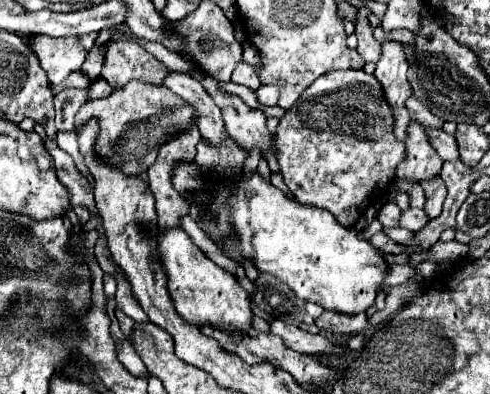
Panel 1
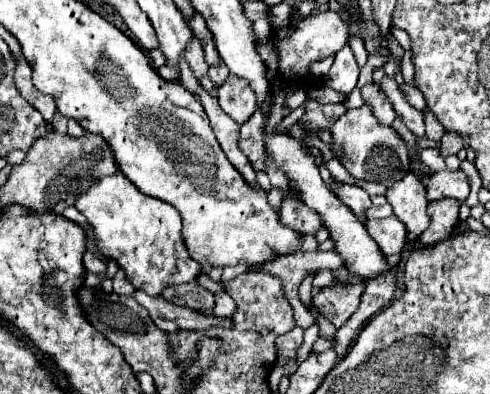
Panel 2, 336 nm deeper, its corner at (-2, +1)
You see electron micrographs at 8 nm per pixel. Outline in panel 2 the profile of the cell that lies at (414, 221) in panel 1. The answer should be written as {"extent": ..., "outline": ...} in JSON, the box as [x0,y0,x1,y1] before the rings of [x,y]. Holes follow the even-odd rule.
{"extent":[367,216,405,256],"outline":[[[387,216],[381,220],[367,222],[367,232],[371,234],[371,238],[377,242],[377,246],[381,248],[381,252],[385,256],[399,254],[405,246],[403,222],[399,222],[399,218],[395,218],[395,216]]]}

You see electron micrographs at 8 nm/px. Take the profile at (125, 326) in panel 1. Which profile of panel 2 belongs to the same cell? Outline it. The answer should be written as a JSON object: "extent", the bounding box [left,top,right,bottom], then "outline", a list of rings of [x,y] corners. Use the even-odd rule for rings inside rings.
{"extent":[113,269,135,296],"outline":[[[119,269],[117,274],[113,278],[113,292],[118,295],[130,296],[135,292],[135,288],[127,280],[125,271]]]}

